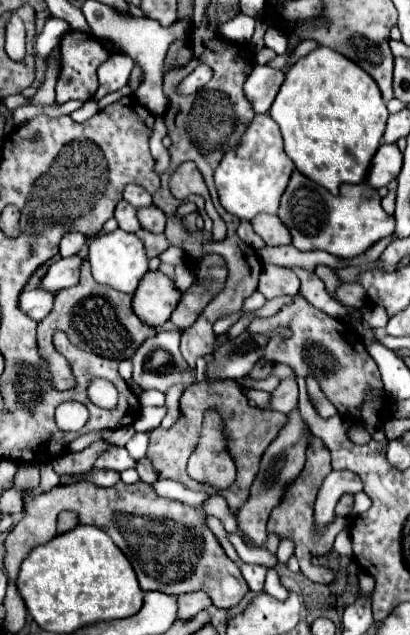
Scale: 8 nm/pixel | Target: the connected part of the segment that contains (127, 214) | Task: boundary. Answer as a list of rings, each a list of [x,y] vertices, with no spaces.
[[[120,200],[114,212],[114,218],[118,222],[118,228],[122,228],[124,232],[136,232],[140,228],[138,218],[136,218],[136,208],[130,206],[126,200]]]

